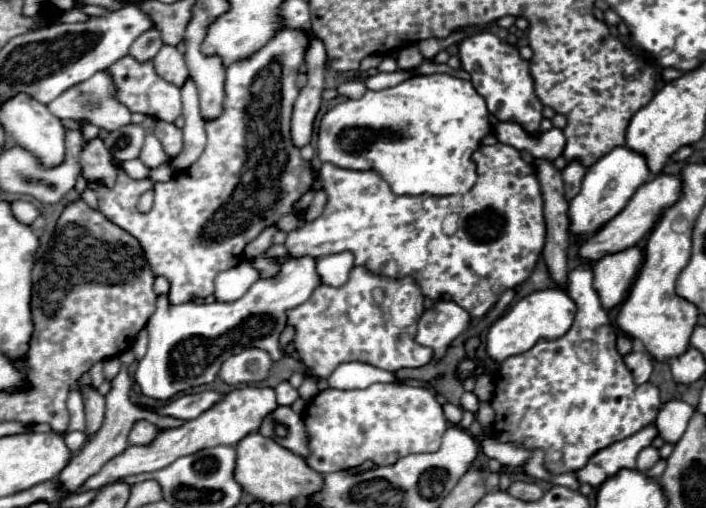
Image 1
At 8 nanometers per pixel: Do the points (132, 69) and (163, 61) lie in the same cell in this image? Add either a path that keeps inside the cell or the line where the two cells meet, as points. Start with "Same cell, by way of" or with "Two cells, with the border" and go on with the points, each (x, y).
Two cells, with the border (152, 60), (154, 68), (158, 73), (158, 76), (164, 78), (165, 81), (171, 82), (172, 84), (176, 84), (176, 86), (181, 87)

